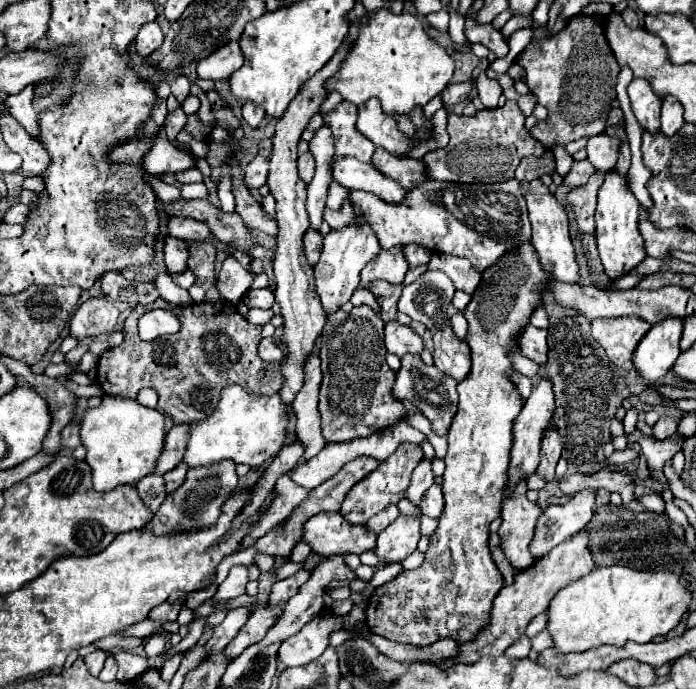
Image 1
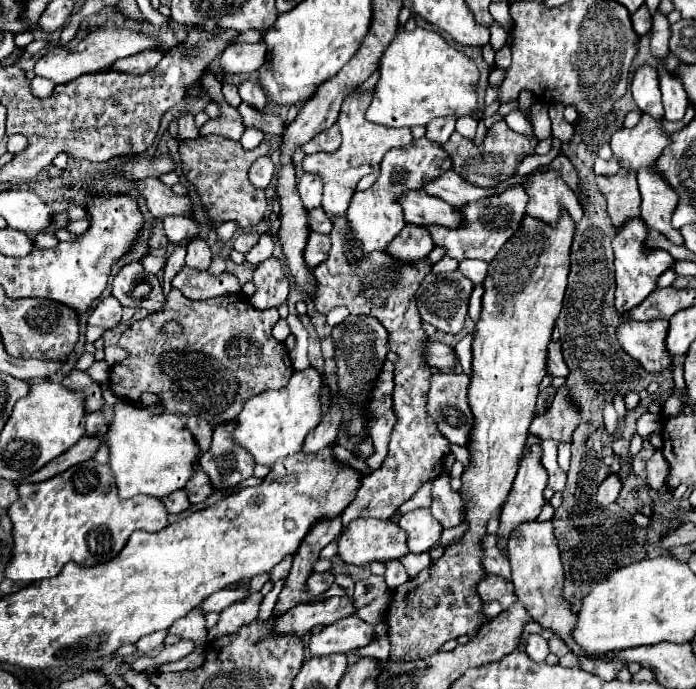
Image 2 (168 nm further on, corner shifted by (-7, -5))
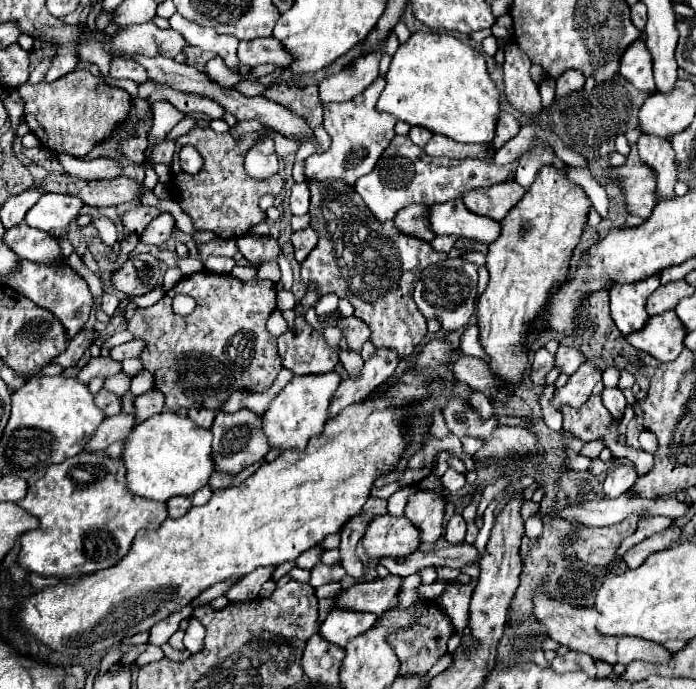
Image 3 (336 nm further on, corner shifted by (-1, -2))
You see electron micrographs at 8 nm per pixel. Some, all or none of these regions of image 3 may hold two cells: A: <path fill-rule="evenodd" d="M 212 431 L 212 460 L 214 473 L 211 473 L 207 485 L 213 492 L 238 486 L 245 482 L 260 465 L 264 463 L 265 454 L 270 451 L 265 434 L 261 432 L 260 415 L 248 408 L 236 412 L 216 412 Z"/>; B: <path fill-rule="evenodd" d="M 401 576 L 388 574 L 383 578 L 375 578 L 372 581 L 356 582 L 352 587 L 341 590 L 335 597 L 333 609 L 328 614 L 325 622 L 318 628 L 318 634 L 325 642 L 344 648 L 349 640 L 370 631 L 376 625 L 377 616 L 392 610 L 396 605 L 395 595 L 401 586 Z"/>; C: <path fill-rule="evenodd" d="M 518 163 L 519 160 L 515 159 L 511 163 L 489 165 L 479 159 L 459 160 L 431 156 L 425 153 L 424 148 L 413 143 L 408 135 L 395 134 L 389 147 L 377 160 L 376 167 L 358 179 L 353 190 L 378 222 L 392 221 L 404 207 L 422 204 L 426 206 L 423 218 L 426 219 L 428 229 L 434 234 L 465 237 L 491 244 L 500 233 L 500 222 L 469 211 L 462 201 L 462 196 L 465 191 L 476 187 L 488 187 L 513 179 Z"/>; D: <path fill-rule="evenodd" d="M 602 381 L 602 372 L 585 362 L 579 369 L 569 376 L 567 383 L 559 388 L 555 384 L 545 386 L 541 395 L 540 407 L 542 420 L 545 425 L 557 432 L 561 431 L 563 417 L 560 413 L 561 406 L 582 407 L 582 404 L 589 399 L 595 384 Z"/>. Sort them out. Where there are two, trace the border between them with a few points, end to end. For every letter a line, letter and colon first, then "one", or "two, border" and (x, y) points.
A: two, border (262, 460), (250, 464), (234, 475), (214, 470)
B: two, border (333, 609), (368, 611), (377, 615)
C: two, border (461, 198), (457, 197), (442, 202), (433, 202), (426, 206)
D: two, border (556, 388), (549, 401), (555, 408), (559, 409)

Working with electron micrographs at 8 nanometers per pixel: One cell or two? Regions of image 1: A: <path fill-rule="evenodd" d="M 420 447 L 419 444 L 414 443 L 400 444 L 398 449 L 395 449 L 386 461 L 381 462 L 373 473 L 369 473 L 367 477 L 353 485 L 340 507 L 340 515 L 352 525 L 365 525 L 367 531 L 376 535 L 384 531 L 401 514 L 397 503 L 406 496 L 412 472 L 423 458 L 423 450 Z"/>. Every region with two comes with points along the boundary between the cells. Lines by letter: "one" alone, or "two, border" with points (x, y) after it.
A: two, border (396, 505), (389, 504), (364, 524)

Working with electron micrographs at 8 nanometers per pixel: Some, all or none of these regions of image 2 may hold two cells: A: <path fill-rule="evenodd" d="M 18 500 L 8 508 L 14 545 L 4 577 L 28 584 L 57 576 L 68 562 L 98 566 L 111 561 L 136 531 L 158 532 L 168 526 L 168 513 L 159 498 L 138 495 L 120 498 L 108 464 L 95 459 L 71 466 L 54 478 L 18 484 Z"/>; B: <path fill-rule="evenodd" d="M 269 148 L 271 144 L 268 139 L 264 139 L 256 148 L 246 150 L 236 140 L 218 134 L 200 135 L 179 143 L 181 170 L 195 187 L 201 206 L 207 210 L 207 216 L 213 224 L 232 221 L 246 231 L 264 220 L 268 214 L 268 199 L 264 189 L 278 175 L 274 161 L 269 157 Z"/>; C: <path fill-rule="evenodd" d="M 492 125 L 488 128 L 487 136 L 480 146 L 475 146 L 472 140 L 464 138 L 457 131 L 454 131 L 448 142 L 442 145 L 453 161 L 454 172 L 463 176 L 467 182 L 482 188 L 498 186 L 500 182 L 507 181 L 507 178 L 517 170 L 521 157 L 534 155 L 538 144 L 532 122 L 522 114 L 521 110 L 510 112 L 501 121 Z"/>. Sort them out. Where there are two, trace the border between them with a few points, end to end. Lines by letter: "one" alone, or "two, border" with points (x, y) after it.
A: one
B: two, border (268, 155), (261, 155), (247, 172), (248, 179), (256, 187), (263, 189)
C: two, border (503, 119), (515, 131), (535, 138)

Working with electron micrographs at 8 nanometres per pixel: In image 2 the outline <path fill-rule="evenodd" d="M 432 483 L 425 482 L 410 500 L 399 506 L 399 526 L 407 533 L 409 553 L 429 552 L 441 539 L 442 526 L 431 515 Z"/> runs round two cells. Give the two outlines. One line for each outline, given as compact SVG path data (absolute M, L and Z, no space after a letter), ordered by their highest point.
M425 482L415 492L415 495L413 495L410 500L406 500L402 506L399 506L398 512L399 514L403 515L406 512L419 509L419 508L428 508L431 507L432 503L432 483Z
M430 507L406 512L399 518L399 526L407 533L409 553L429 552L441 539L442 526L432 517Z

